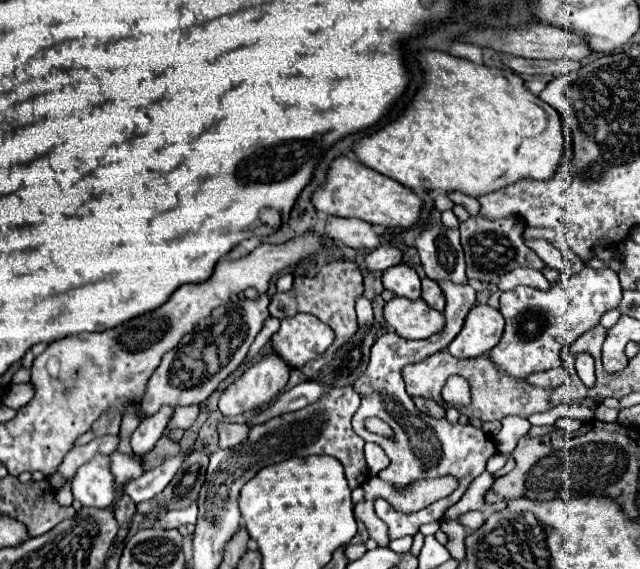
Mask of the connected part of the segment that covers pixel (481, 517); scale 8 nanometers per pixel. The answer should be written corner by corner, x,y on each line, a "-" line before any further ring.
475,510
475,512
467,512
467,514
463,514
463,516
459,518
459,524
463,524
467,532
473,532
473,530
481,528
485,520
487,520
487,516
485,516
483,512

